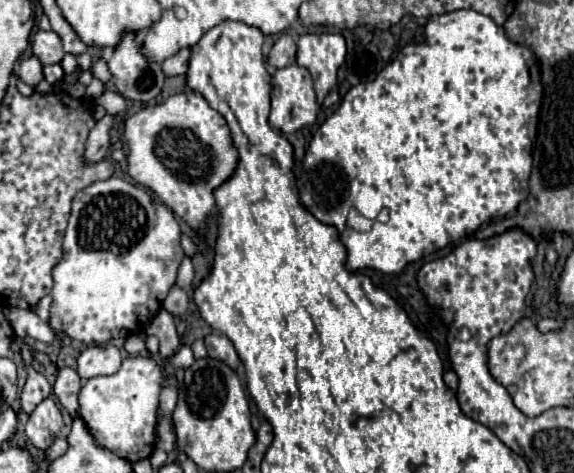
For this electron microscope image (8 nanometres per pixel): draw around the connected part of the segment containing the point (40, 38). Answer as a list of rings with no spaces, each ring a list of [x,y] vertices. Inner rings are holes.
[[[38,30],[34,36],[32,36],[32,52],[34,56],[42,62],[42,66],[48,66],[48,64],[58,64],[64,56],[64,50],[62,50],[62,44],[60,44],[60,38],[56,36],[56,32],[42,32]]]

